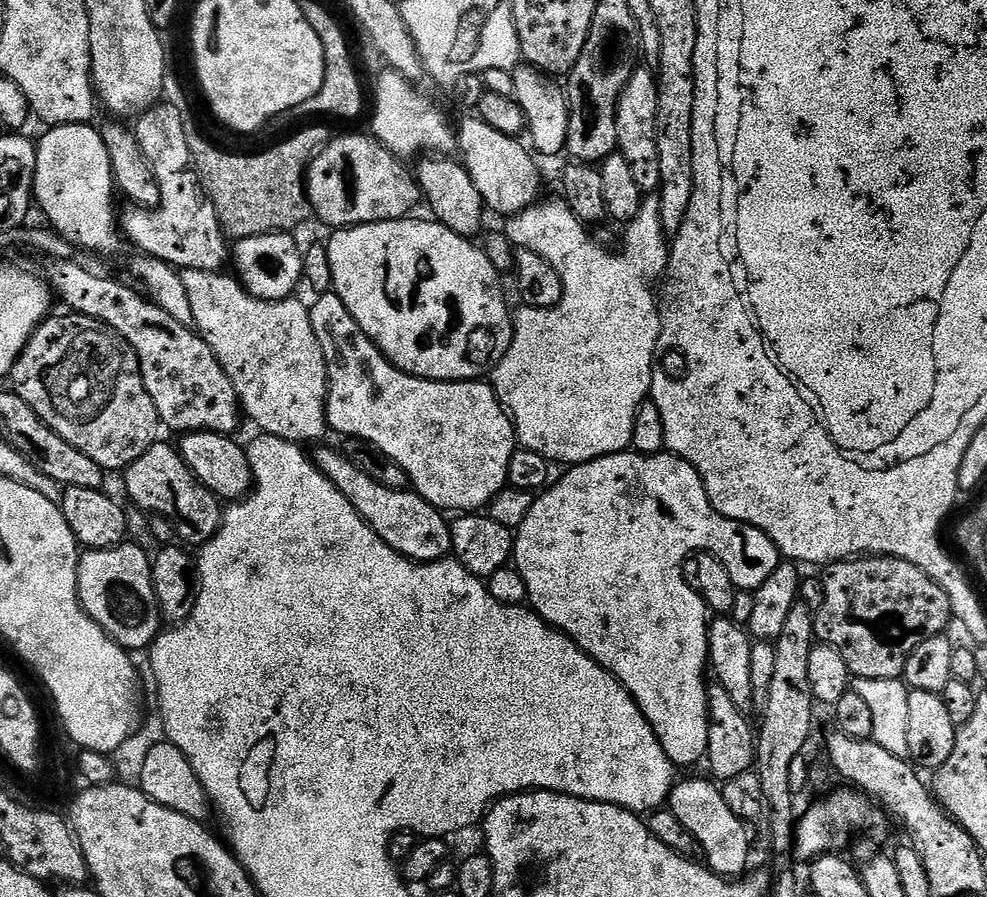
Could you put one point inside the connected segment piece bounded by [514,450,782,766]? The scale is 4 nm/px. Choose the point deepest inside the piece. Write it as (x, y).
(603, 553)

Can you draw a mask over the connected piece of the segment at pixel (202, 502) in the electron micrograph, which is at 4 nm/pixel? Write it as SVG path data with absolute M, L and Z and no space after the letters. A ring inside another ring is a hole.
M158 442L150 450L146 450L142 458L135 460L126 469L123 473L124 488L135 507L144 513L169 520L177 537L185 545L208 544L215 538L222 523L222 501L192 473L190 466L186 466L186 462L180 457L179 451L173 445L171 448L164 443Z

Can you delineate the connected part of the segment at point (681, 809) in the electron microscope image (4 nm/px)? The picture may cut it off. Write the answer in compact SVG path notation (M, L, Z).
M684 780L681 784L680 781L673 783L666 801L667 811L672 812L674 818L678 818L678 822L682 822L686 830L690 830L690 834L694 834L707 867L716 875L725 878L743 877L747 873L744 871L748 868L748 855L752 852L752 844L748 841L749 825L740 820L738 814L734 814L734 810L730 810L721 785L708 780Z

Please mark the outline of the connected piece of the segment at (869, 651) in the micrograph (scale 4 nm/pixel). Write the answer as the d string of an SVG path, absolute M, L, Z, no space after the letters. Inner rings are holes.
M879 554L869 555L867 558L853 558L851 560L842 560L834 564L827 565L825 576L822 576L824 585L824 605L818 609L819 615L822 615L820 621L816 623L816 640L834 646L842 658L846 658L846 666L853 677L865 680L866 678L886 678L887 680L899 680L904 675L904 667L910 658L910 654L919 646L923 640L931 636L939 636L945 631L948 620L953 619L952 603L950 598L929 578L926 573L918 566L914 566L909 560L899 560L893 556L881 556Z

